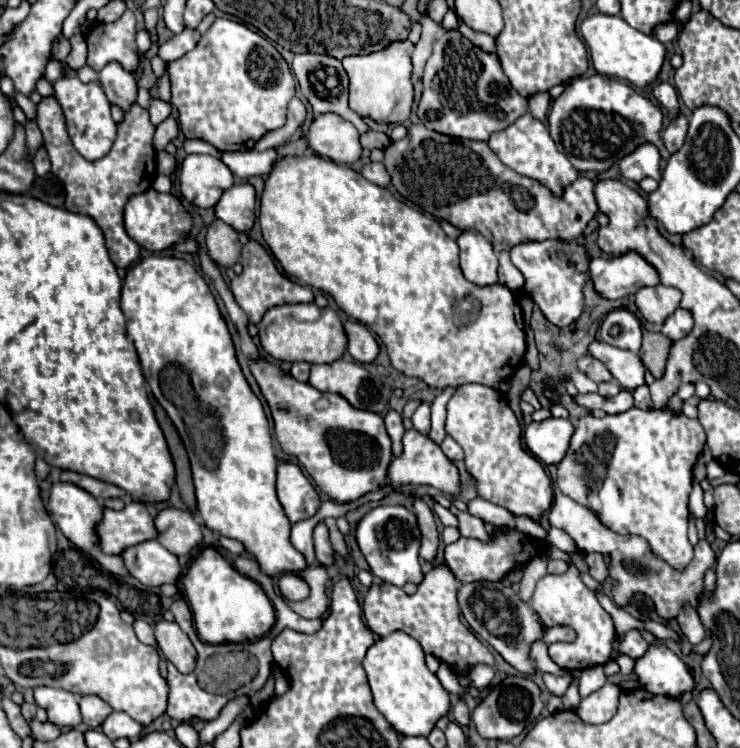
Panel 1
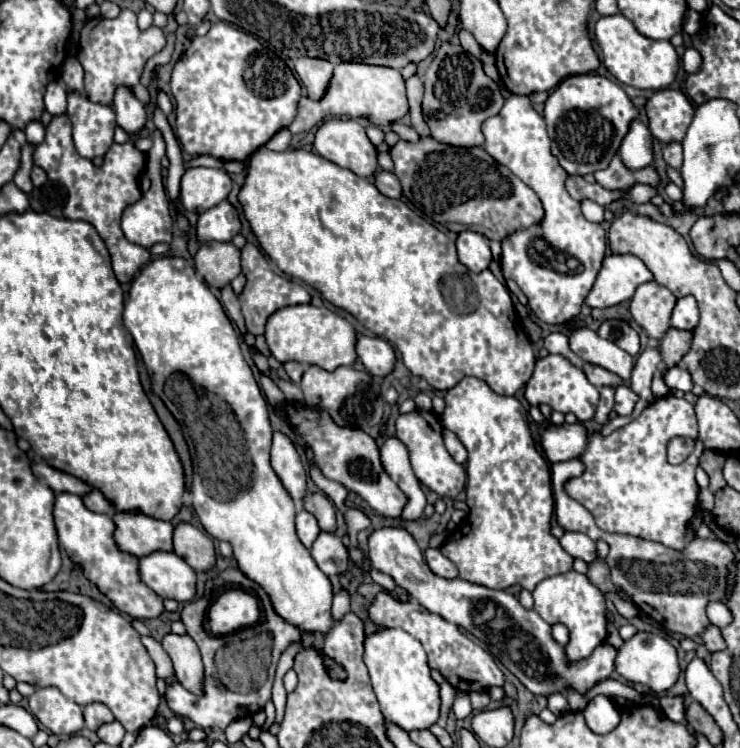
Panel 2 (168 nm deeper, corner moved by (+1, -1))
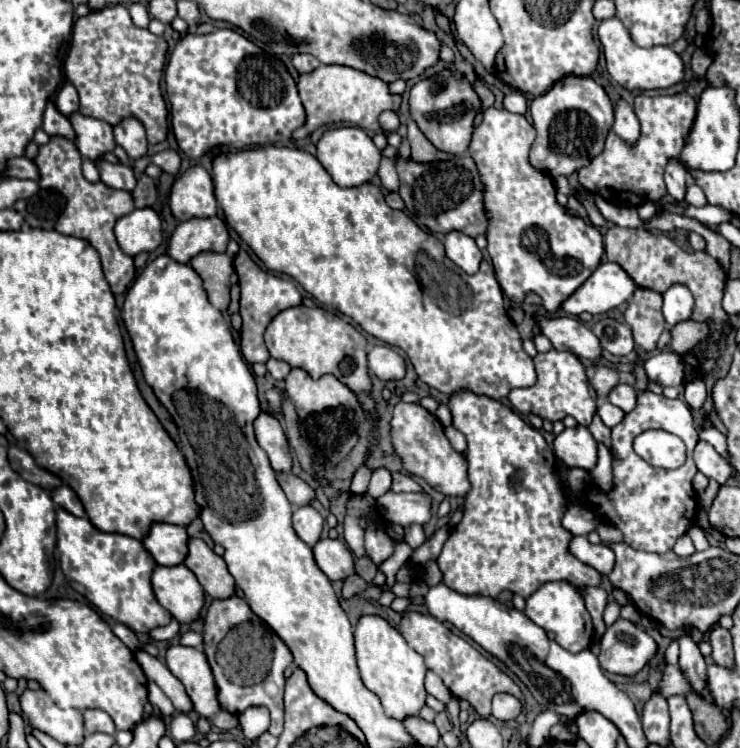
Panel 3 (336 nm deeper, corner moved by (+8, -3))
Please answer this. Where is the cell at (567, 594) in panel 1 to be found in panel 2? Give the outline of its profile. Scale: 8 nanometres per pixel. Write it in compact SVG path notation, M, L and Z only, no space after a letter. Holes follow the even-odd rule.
M569 571L563 575L547 577L543 579L535 591L533 591L535 605L533 609L549 623L563 623L569 629L569 643L567 643L567 659L569 661L579 661L583 657L589 657L597 645L605 641L605 625L607 625L607 615L605 615L605 595L581 573Z

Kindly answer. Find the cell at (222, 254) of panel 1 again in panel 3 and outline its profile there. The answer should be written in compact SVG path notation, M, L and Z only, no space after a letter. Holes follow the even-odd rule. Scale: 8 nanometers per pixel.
M204 251L204 255L196 255L190 265L204 281L210 303L220 311L226 311L230 303L230 275L234 273L232 259L226 253L216 255L214 251Z

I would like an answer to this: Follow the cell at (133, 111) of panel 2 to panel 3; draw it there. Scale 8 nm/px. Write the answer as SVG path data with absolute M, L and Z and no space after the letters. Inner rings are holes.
M124 117L116 127L114 127L114 137L120 147L126 149L130 159L140 159L146 155L146 129L136 117Z

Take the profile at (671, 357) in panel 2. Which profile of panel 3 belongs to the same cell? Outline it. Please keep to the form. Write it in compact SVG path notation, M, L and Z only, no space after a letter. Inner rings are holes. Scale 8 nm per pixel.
M682 321L670 329L670 349L678 355L688 353L692 347L696 347L706 335L708 335L708 325L706 323L696 323L696 321Z

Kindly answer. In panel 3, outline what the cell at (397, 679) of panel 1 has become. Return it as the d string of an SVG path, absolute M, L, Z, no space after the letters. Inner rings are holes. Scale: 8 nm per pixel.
M364 615L354 629L354 641L356 641L356 659L362 681L372 693L378 695L386 715L400 721L406 717L416 717L424 707L428 695L424 689L424 677L426 677L424 659L382 617Z

